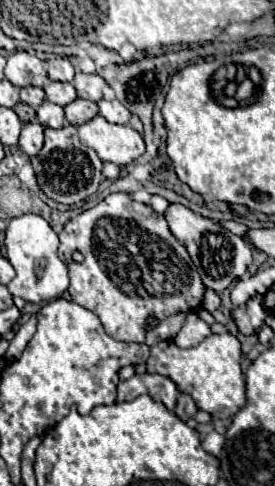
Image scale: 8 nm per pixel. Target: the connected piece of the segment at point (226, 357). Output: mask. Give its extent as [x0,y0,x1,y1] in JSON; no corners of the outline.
[146,333,246,419]

